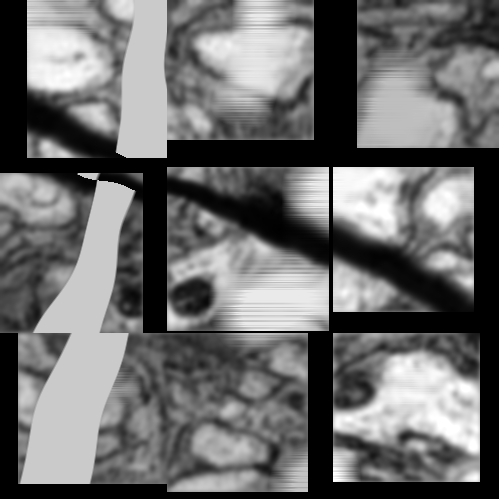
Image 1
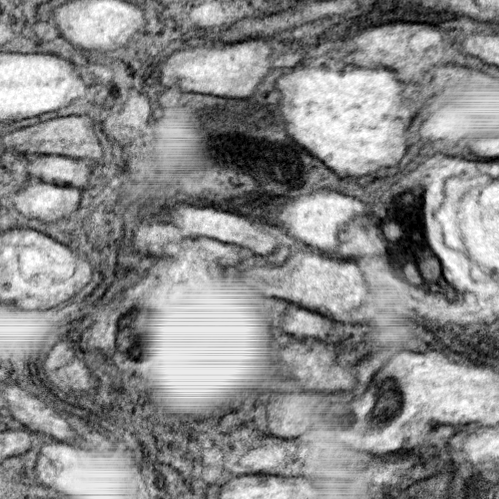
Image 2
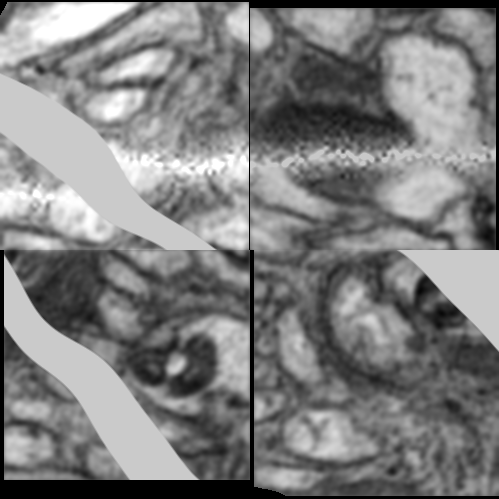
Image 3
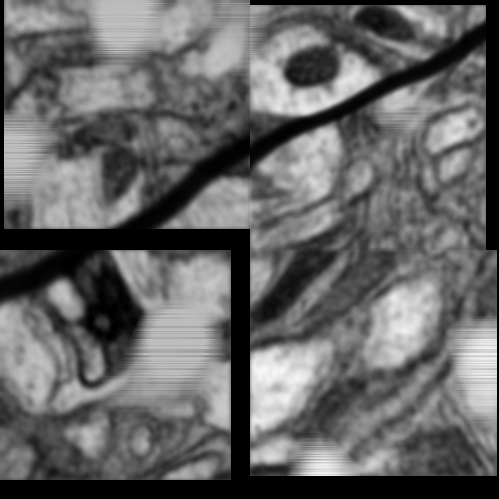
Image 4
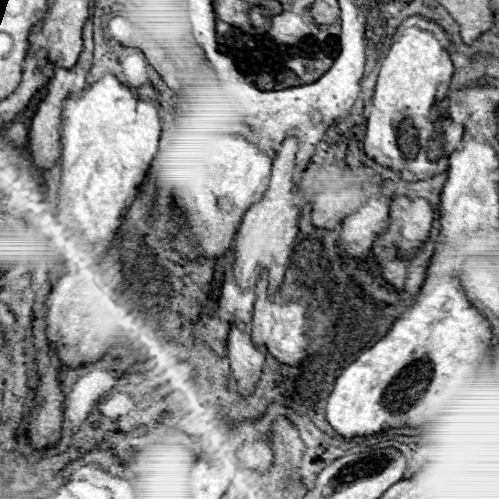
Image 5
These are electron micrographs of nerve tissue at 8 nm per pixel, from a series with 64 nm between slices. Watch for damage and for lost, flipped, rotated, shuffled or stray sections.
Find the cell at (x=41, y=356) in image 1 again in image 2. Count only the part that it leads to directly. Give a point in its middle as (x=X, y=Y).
(x=33, y=414)

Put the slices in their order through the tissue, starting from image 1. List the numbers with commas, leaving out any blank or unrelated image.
1, 2, 3, 4, 5

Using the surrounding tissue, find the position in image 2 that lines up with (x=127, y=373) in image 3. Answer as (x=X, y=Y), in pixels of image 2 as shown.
(x=316, y=426)

